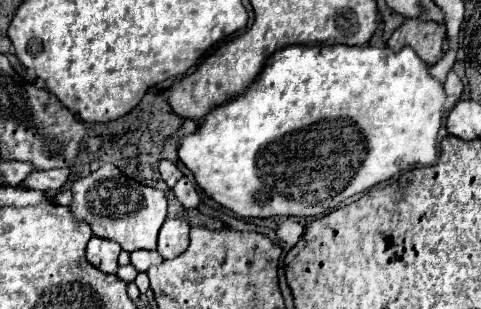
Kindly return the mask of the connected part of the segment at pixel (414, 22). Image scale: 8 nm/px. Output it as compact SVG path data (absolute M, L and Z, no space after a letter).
M406 18L404 24L396 28L394 34L390 36L388 46L392 50L410 46L426 64L436 64L442 58L444 38L446 38L446 26L442 22Z

